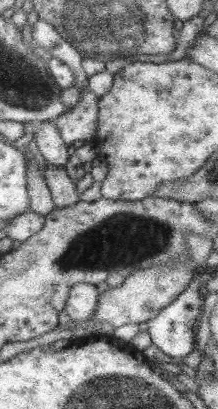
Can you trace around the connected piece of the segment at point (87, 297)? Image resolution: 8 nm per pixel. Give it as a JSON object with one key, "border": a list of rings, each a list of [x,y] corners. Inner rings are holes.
{"border":[[[74,283],[66,301],[65,310],[72,322],[85,321],[93,316],[99,292],[95,284]]]}

